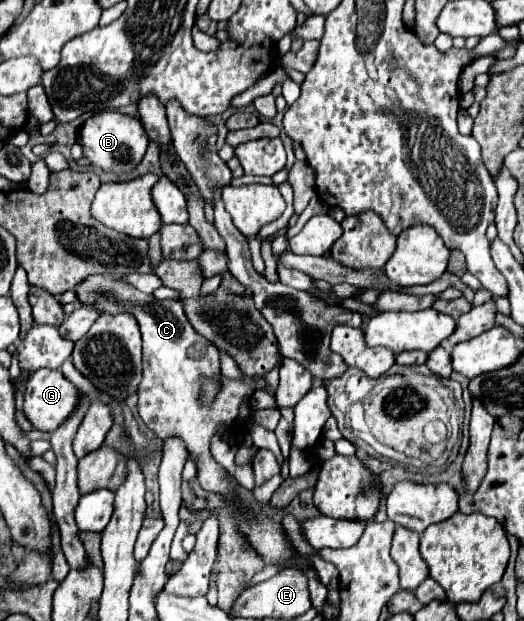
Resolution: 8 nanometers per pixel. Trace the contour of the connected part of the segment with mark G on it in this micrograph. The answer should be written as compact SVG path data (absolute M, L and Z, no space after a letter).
M39 369L25 383L23 413L35 429L51 433L71 415L79 393L61 371Z

